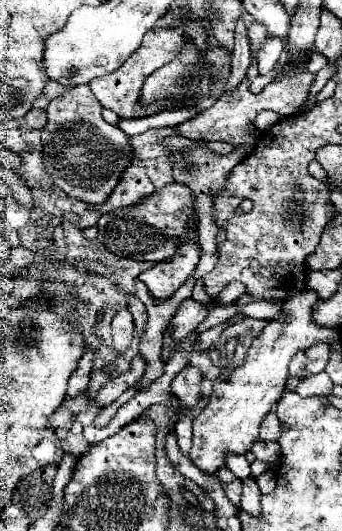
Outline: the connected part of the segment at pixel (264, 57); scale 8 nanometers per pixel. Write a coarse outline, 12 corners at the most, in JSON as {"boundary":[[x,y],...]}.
{"boundary":[[278,38],[262,44],[260,74],[268,74],[282,54]]}

